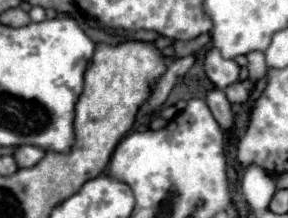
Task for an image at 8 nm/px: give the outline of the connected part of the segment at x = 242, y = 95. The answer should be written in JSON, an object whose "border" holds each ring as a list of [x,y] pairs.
{"border":[[[246,78],[246,80],[240,80],[240,82],[234,82],[226,88],[226,96],[230,102],[238,102],[238,104],[244,104],[250,96],[250,90],[252,90],[252,80]]]}

